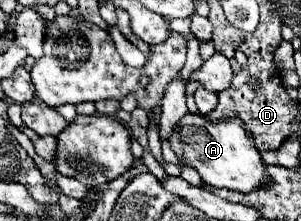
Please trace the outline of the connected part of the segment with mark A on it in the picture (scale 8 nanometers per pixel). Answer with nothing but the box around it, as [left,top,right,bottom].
[169,113,271,193]

